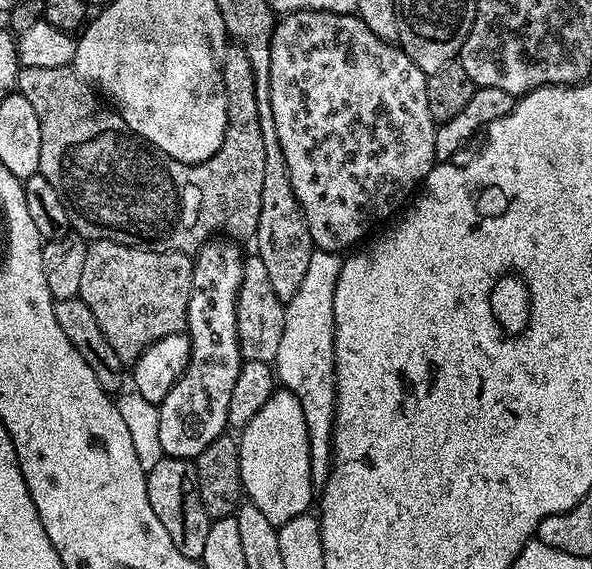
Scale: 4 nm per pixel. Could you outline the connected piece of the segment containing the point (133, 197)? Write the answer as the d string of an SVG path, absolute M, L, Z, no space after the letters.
M238 49L235 52L235 55L233 52L222 63L222 84L226 90L226 112L228 113L224 141L220 145L220 149L216 149L216 153L205 159L203 163L181 163L172 156L164 154L163 151L147 145L131 131L130 126L122 120L122 116L118 114L117 110L111 109L109 106L106 106L107 108L102 107L103 100L96 94L95 88L91 87L74 70L73 66L57 67L56 69L22 67L19 70L17 94L28 97L32 109L36 109L36 117L40 117L40 165L38 166L38 174L46 178L52 185L52 189L56 189L56 193L60 193L62 203L66 206L66 211L70 215L71 228L77 234L87 241L107 239L117 243L140 245L149 251L179 251L189 256L197 253L211 237L217 236L219 233L234 241L253 240L257 236L258 218L260 217L260 192L264 190L264 133L260 133L260 117L256 109L256 81L252 77L252 65L248 65L245 50Z

